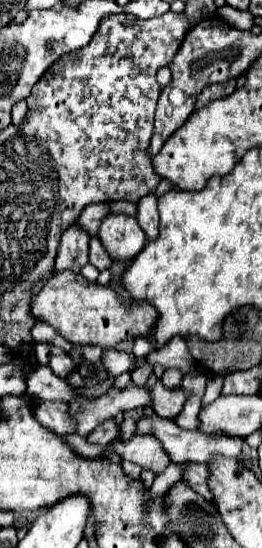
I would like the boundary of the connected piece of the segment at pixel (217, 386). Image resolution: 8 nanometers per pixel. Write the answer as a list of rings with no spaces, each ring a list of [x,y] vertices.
[[[218,373],[218,375],[212,375],[210,381],[208,381],[208,387],[206,387],[206,395],[202,399],[202,407],[210,405],[218,395],[220,395],[220,389],[222,389],[222,381],[224,381],[224,375],[226,373]]]

